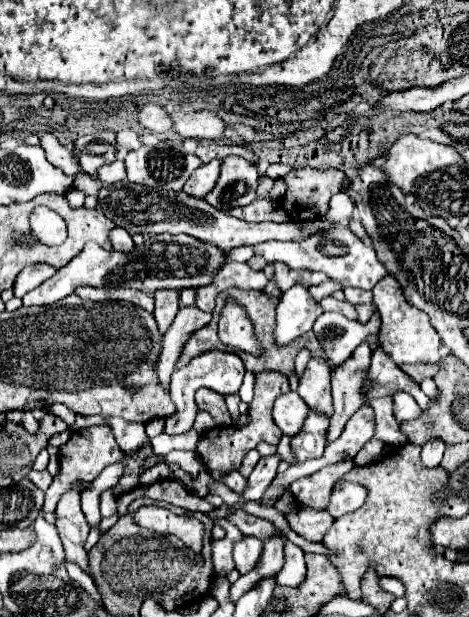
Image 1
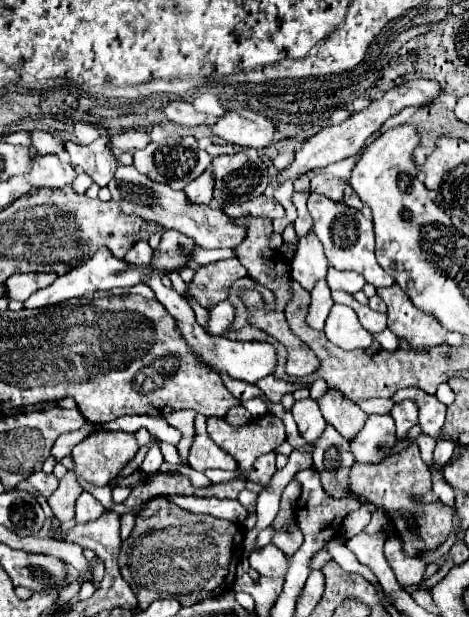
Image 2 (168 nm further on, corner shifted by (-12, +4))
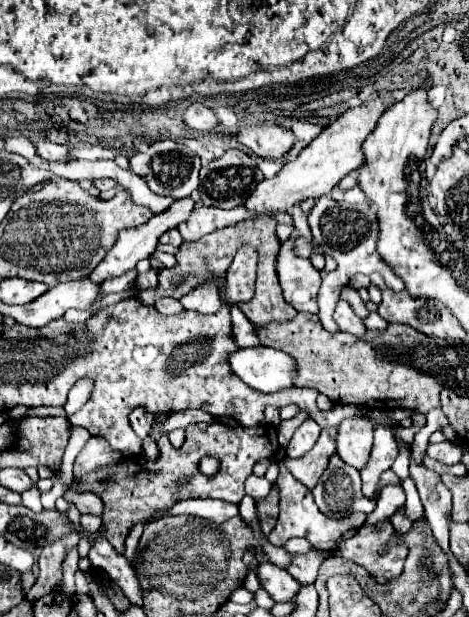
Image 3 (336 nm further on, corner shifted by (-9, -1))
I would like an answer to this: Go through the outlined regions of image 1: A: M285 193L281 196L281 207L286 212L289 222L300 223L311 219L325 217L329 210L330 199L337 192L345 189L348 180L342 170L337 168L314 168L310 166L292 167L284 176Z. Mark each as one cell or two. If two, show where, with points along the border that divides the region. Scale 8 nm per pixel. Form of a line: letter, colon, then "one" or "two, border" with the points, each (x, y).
A: one

